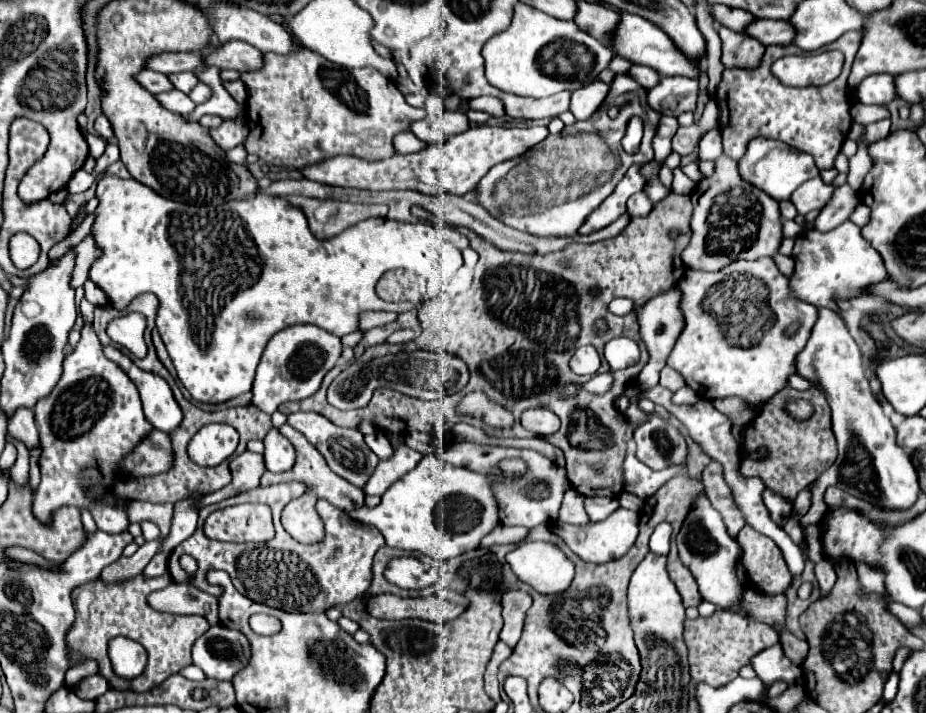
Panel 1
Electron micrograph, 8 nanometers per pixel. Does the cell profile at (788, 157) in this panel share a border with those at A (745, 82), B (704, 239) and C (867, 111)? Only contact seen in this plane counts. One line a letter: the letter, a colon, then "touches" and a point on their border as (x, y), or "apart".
A: touches (786, 143)
B: touches (754, 184)
C: apart

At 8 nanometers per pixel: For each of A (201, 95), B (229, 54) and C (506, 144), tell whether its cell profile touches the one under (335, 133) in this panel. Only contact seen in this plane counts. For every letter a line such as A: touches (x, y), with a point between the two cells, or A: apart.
A: apart
B: touches (256, 70)
C: touches (348, 155)

